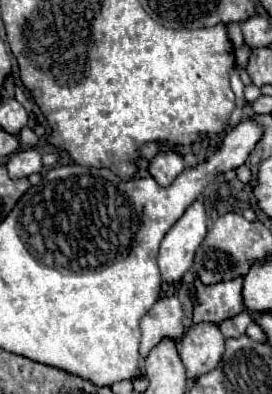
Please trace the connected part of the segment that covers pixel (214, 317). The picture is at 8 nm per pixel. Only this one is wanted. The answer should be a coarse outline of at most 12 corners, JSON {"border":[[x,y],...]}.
{"border":[[235,278],[211,286],[195,280],[193,324],[221,324],[243,312]]}

